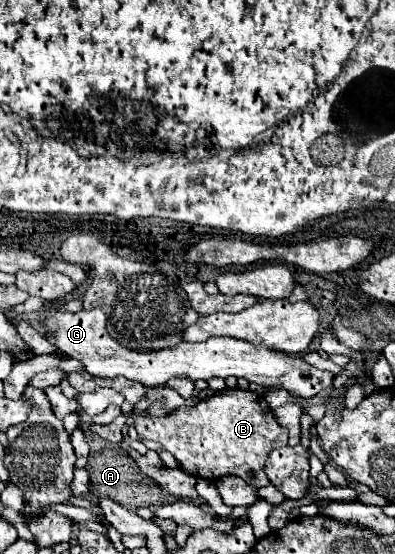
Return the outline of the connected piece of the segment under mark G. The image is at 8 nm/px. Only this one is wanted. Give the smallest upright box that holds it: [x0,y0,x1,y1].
[41,309,333,399]

